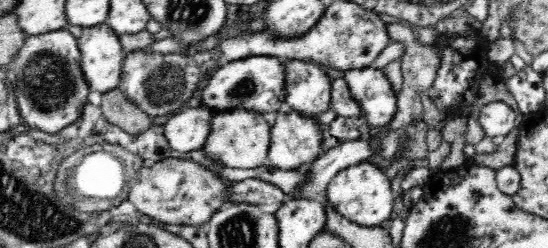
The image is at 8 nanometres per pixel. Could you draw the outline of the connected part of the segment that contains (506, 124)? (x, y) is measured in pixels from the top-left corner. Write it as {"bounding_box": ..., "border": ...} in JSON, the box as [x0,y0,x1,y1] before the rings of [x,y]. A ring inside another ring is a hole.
{"bounding_box":[478,101,516,140],"border":[[[496,101],[481,107],[478,121],[486,136],[498,140],[516,127],[515,119],[516,113],[507,103]]]}

